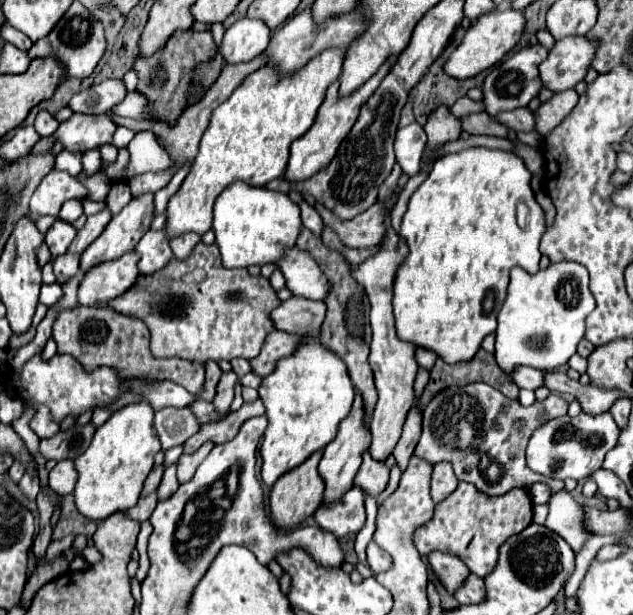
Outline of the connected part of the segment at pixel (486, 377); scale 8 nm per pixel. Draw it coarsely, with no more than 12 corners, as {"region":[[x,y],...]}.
{"region":[[481,348],[467,362],[437,360],[421,408],[451,384],[485,382],[511,400],[519,388]]}

